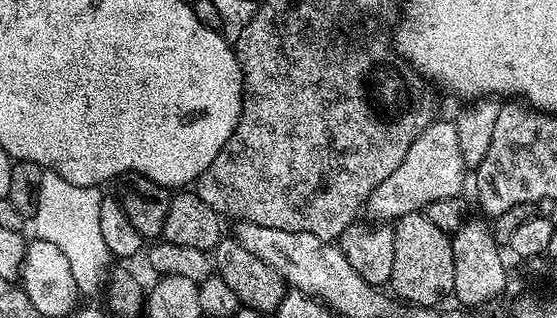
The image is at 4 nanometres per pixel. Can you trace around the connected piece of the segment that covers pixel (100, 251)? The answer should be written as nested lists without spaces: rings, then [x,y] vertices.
[[[47,170],[41,176],[39,204],[31,220],[32,233],[55,244],[55,248],[67,256],[71,264],[71,276],[75,276],[75,284],[82,295],[93,294],[100,286],[102,289],[107,278],[105,269],[111,263],[109,249],[107,244],[103,244],[103,235],[99,233],[99,204],[102,197],[100,189],[67,184],[63,176],[54,170]]]

